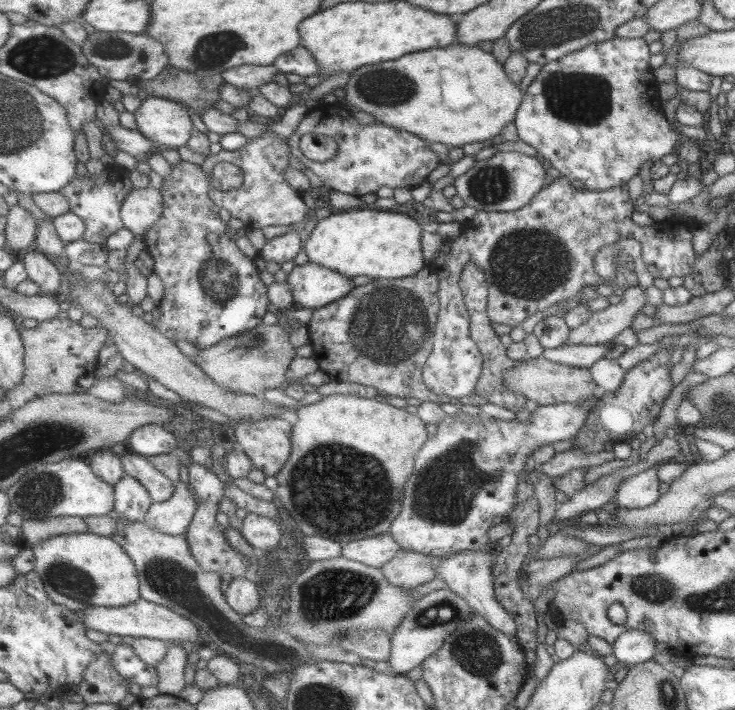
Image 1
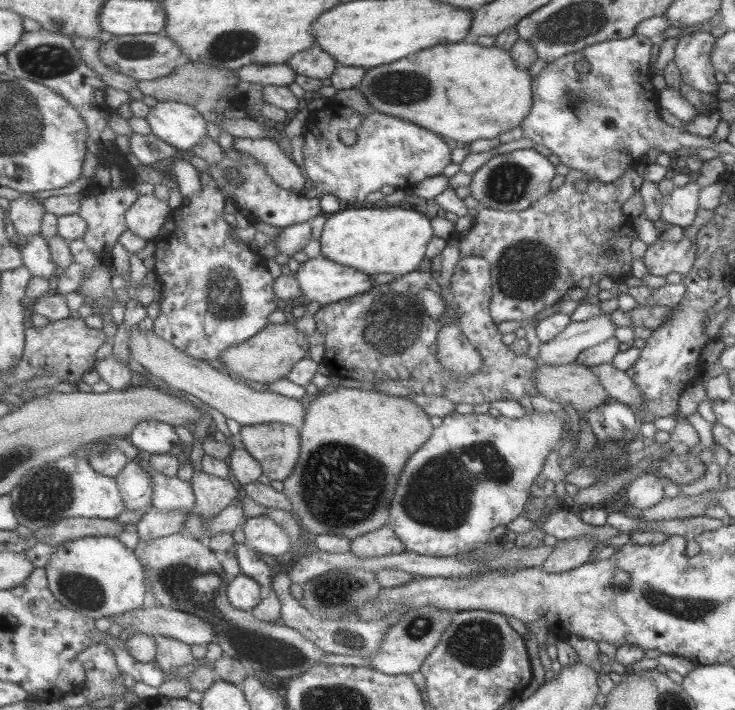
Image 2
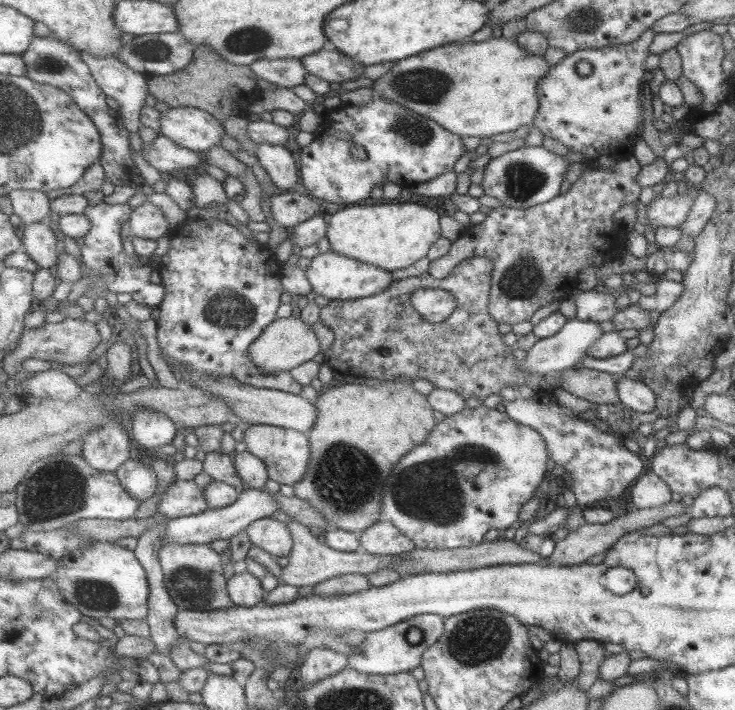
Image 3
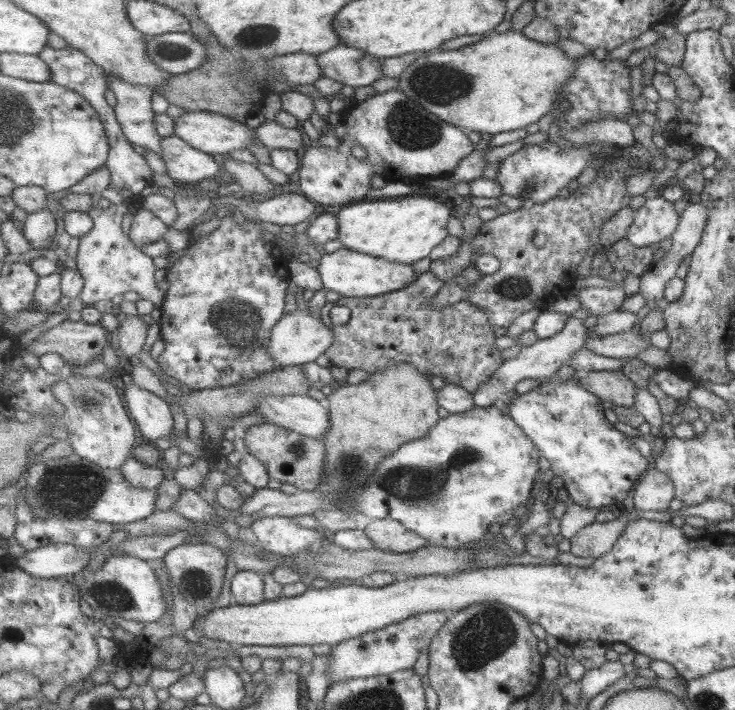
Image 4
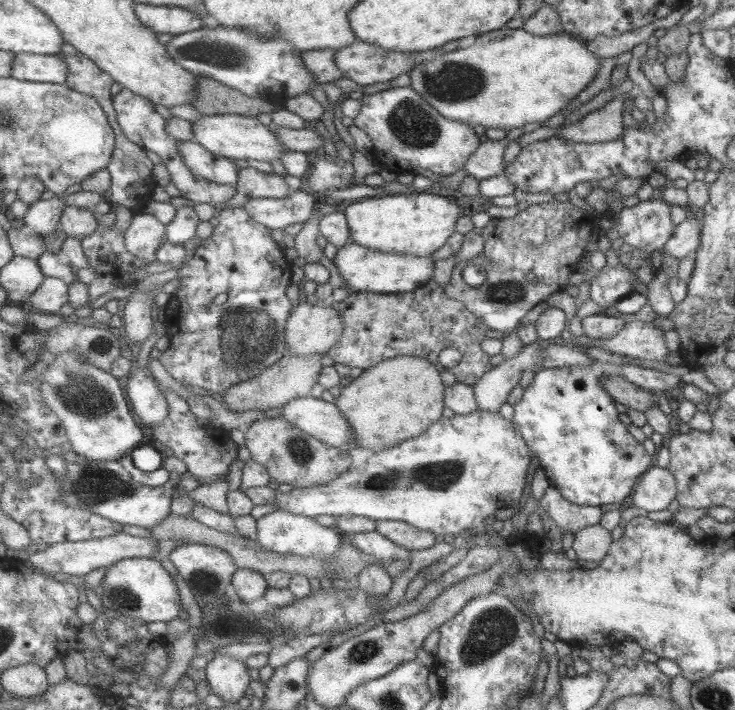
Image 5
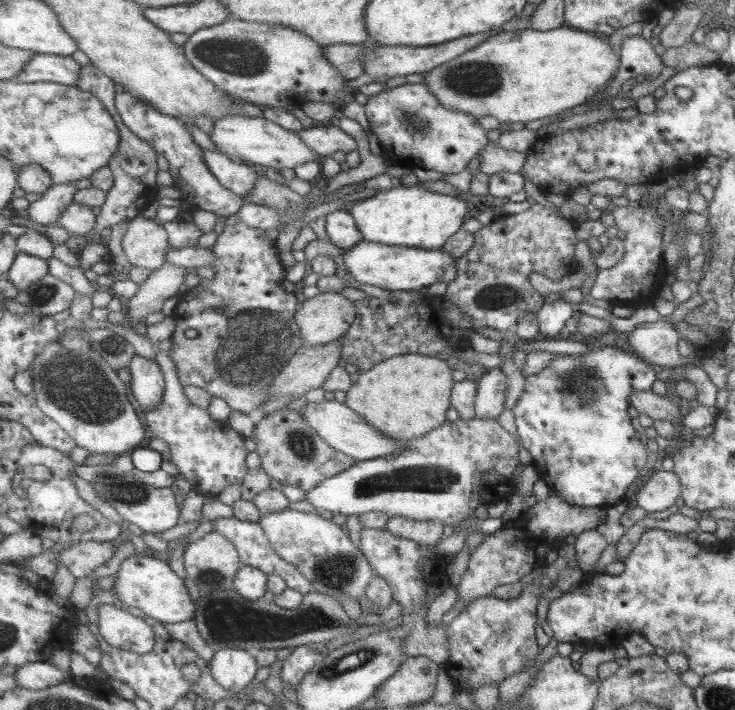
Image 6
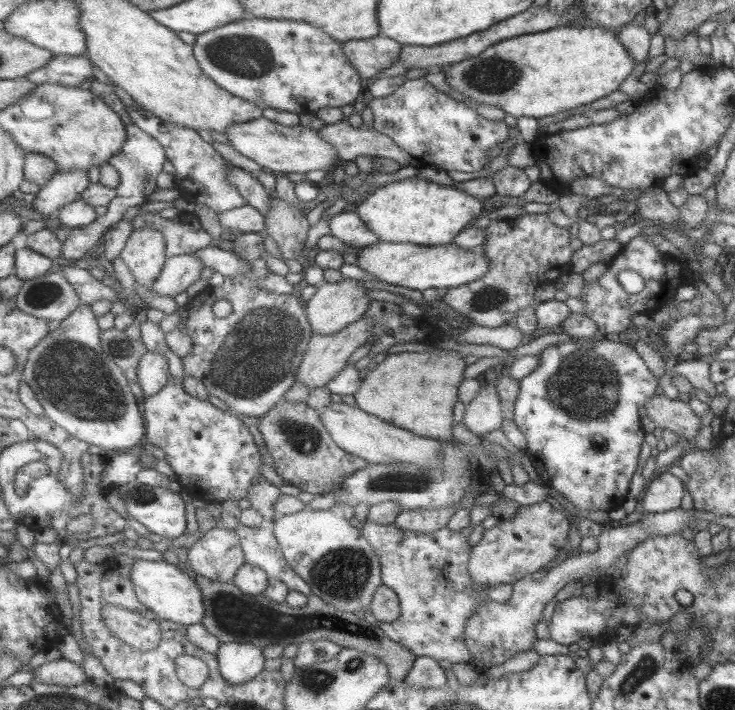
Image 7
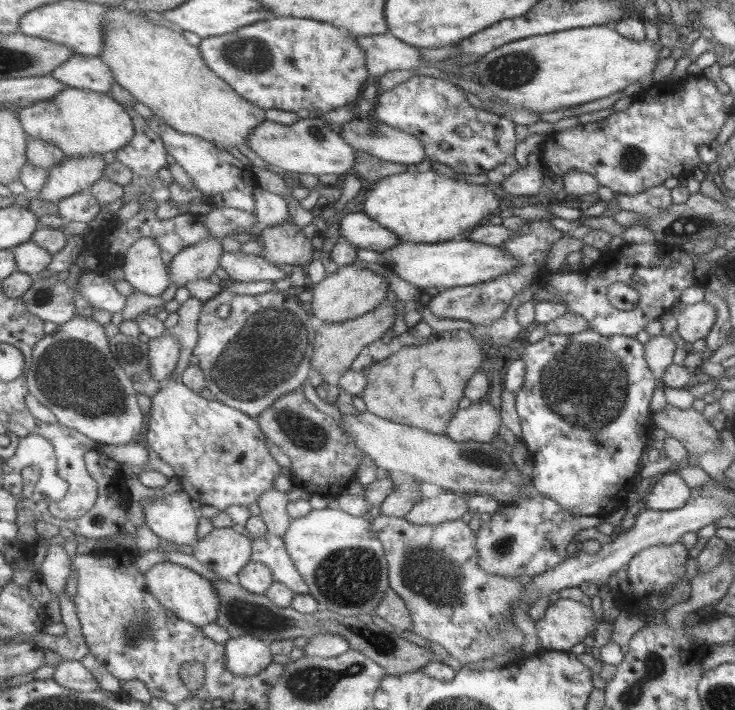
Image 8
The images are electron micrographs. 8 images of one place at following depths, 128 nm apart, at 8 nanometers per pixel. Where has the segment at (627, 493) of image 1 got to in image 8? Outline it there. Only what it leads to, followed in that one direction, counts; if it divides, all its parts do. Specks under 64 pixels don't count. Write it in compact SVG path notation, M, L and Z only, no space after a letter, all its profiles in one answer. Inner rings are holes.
M663 473L645 496L644 508L651 510L673 510L681 508L690 497L690 489L677 473Z

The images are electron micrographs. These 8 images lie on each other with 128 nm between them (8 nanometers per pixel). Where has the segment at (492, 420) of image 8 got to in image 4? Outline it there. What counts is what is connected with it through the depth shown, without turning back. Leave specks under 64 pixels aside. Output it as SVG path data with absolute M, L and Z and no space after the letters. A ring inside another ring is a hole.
M568 316L560 332L551 338L538 339L532 346L523 347L517 356L507 359L493 379L484 383L482 388L474 394L476 407L493 406L495 400L504 401L506 394L511 390L515 391L515 386L523 379L547 380L551 378L561 366L569 363L572 355L583 348L587 338L587 328L583 326L583 320Z

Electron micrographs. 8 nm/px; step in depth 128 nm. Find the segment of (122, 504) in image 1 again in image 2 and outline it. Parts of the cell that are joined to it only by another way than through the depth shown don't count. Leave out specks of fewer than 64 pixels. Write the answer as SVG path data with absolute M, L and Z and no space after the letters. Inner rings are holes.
M137 459L131 460L116 480L127 510L148 510L154 506L155 481Z

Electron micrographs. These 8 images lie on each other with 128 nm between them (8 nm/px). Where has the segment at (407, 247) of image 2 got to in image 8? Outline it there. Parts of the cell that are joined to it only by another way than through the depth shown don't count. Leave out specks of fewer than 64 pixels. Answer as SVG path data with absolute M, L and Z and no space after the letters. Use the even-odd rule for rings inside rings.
M433 167L430 171L423 173L404 172L381 179L367 191L367 197L364 200L364 212L394 232L400 240L433 244L453 240L467 230L480 227L483 220L487 220L489 214L493 215L493 212L498 210L501 199L505 201L505 198L498 196L498 193L493 192L488 185L466 182L460 174L445 177Z

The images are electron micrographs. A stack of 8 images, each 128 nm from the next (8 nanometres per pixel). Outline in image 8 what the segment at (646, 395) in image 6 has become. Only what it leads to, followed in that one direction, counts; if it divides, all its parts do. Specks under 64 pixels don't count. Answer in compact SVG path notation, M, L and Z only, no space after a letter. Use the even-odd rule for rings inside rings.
M665 406L659 412L651 412L651 421L656 428L681 442L689 455L699 456L718 447L718 432L701 413L687 408L679 410Z

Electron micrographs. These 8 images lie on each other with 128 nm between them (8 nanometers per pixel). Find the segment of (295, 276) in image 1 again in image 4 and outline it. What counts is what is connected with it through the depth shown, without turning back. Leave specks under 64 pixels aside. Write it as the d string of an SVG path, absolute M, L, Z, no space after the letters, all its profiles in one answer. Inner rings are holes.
M349 248L337 249L334 253L325 253L316 263L323 281L323 290L332 290L341 297L373 297L398 291L414 282L415 274L411 264L391 262L365 252L353 252Z

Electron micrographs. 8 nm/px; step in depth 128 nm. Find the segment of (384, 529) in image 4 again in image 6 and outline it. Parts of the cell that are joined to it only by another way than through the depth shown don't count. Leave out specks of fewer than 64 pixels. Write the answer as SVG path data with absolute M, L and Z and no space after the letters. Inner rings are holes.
M404 516L391 517L386 529L420 545L437 545L443 539L445 524L441 520L413 520Z

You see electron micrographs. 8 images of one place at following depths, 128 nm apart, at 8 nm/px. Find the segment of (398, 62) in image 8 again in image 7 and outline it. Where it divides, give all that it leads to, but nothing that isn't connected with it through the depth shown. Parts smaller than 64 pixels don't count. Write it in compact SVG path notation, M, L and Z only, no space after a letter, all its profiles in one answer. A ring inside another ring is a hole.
M381 34L373 39L348 40L342 48L362 77L368 79L401 61L403 44Z

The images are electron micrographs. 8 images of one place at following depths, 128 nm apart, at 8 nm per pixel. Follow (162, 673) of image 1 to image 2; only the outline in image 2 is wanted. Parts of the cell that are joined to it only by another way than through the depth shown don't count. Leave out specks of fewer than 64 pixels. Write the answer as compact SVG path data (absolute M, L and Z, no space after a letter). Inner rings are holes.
M156 634L155 640L158 642L157 662L165 671L166 678L169 679L173 675L173 670L185 666L185 664L194 664L195 656L191 652L191 645L181 642L176 638L161 636Z

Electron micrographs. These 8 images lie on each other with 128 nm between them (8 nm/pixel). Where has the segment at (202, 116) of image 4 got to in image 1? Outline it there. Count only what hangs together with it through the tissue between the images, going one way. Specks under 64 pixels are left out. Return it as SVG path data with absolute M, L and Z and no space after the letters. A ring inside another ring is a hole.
M148 96L133 114L137 129L163 149L187 145L195 130L187 109L168 98Z

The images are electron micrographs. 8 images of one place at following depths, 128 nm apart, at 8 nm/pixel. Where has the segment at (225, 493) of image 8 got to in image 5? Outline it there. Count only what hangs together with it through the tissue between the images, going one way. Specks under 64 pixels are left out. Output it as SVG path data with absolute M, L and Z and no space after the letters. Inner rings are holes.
M166 391L170 405L169 419L165 423L152 428L153 436L174 452L174 456L187 465L187 471L199 479L201 484L219 484L229 474L229 466L235 458L239 458L239 445L224 428L212 427L208 422L197 420L191 411L188 400L175 392Z

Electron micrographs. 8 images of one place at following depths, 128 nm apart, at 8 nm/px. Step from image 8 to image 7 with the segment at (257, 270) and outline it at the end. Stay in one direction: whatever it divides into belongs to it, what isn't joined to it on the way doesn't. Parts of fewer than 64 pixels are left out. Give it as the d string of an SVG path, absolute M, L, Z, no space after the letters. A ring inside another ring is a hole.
M214 244L197 251L196 256L201 259L203 264L213 268L225 278L243 273L247 274L252 269L252 266L242 256L238 256L233 251L215 247Z

